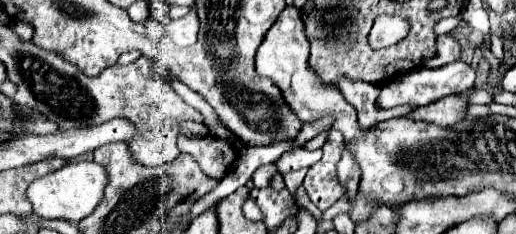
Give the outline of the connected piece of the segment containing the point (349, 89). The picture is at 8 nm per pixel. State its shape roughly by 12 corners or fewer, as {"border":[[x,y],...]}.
{"border":[[338,77],[336,87],[358,111],[368,129],[412,107],[376,111],[380,87],[360,79]]}

